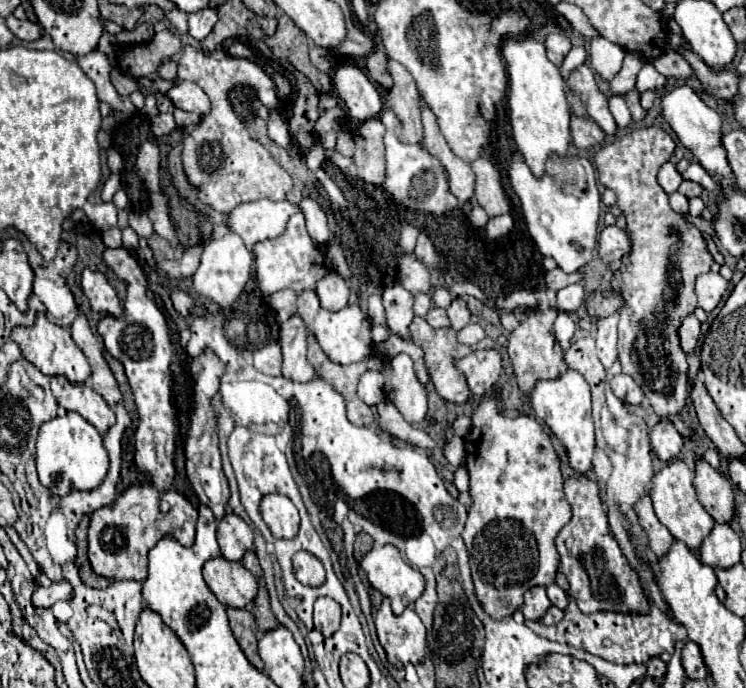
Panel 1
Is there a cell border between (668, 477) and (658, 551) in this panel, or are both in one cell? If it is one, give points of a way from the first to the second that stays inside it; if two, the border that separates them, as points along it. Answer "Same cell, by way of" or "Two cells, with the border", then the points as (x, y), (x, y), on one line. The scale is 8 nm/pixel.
Two cells, with the border (648, 493), (659, 522), (669, 530), (674, 539)

